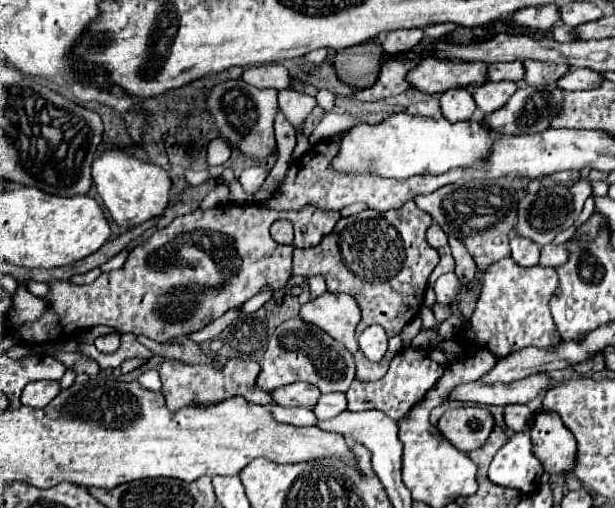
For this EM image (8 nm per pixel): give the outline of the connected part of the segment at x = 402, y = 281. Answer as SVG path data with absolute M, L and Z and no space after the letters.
M414 201L406 203L406 207L400 209L390 209L390 211L374 211L366 209L358 215L352 217L342 217L332 233L324 235L322 241L316 247L304 249L304 251L294 251L292 259L292 275L302 275L302 277L314 277L322 275L326 281L326 287L330 293L348 293L352 295L360 309L362 309L362 321L356 327L356 333L360 335L366 327L378 323L386 329L388 337L394 337L408 325L422 307L424 301L424 291L428 285L428 277L438 265L438 251L430 247L426 241L426 231L432 225L430 215L426 215L422 209L416 207Z

